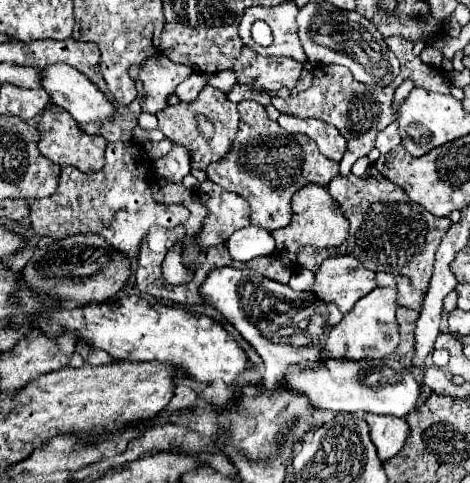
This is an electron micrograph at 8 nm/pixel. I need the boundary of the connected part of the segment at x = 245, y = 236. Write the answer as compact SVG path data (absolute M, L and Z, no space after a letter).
M243 227L227 239L227 249L235 261L251 261L255 257L273 255L275 239L263 227Z

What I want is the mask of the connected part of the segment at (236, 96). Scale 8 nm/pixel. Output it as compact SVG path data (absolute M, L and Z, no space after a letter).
M237 83L237 85L229 91L229 101L239 103L239 101L245 101L245 99L253 99L253 101L257 101L257 103L261 103L261 105L269 105L269 103L271 103L269 93L265 93L265 91L261 91L261 89L255 89L255 87L251 87L251 85L241 85L241 83Z

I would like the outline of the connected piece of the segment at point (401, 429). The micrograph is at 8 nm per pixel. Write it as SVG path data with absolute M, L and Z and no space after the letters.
M367 413L365 421L369 425L369 435L373 439L373 445L377 447L377 457L383 463L393 455L397 455L397 451L401 451L409 431L409 425L405 419L393 417L393 415Z

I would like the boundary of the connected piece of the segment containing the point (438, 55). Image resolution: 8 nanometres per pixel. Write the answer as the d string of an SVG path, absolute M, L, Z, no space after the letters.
M426 46L425 49L421 52L420 55L423 62L440 68L442 66L443 54L440 50L435 49L431 46Z

